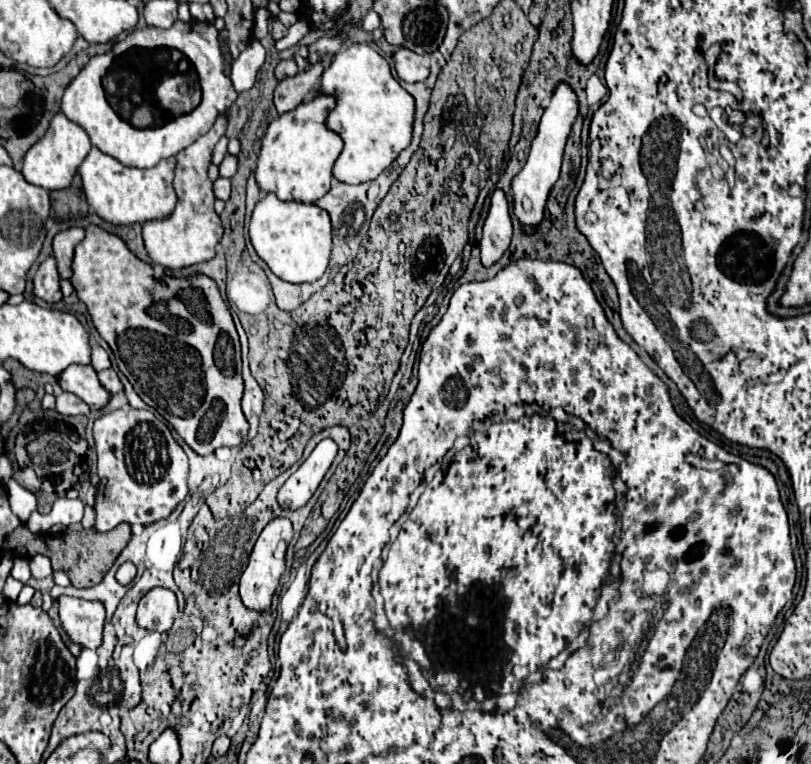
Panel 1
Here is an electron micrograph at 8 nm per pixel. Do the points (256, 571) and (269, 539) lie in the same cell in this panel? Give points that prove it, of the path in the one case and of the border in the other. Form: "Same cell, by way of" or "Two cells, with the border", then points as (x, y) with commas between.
Same cell, by way of (263, 555)

